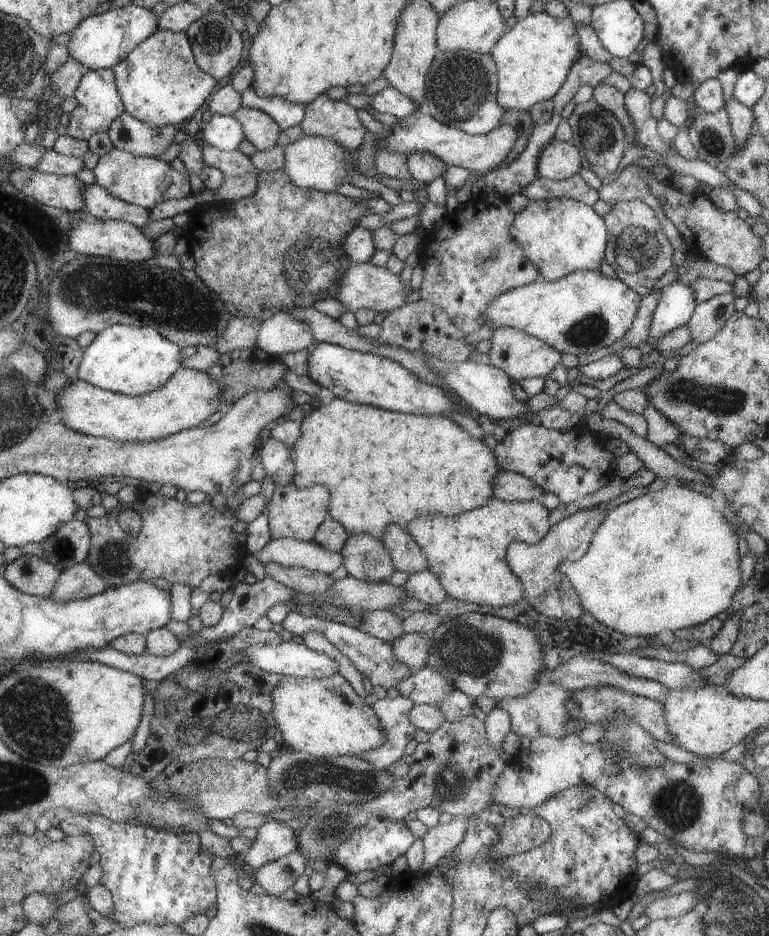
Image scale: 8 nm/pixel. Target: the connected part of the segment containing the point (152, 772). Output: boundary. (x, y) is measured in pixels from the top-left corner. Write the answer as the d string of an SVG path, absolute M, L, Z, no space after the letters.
M248 662L230 667L220 679L214 676L208 679L197 668L190 667L176 674L177 683L187 690L187 695L176 701L174 710L172 706L156 708L148 744L138 754L130 754L122 769L152 782L172 762L189 763L208 757L242 759L249 750L260 750L276 734L273 691L283 675L266 672Z

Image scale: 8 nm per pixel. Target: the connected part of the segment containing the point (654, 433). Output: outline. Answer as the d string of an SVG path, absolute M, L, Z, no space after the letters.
M648 403L643 412L647 420L647 433L645 439L662 447L666 444L673 444L682 434L681 428L668 420L652 403Z

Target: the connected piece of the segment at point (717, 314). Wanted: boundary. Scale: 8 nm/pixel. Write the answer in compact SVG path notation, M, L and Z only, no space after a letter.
M722 293L703 303L697 303L686 324L691 330L691 340L703 343L713 337L735 311L735 298L732 293Z

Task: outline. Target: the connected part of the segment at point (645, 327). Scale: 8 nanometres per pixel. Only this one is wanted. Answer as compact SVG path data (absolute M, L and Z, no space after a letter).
M660 290L648 293L645 297L641 297L641 303L634 322L630 330L623 336L624 343L629 347L638 347L640 342L647 340L653 316L661 299Z

